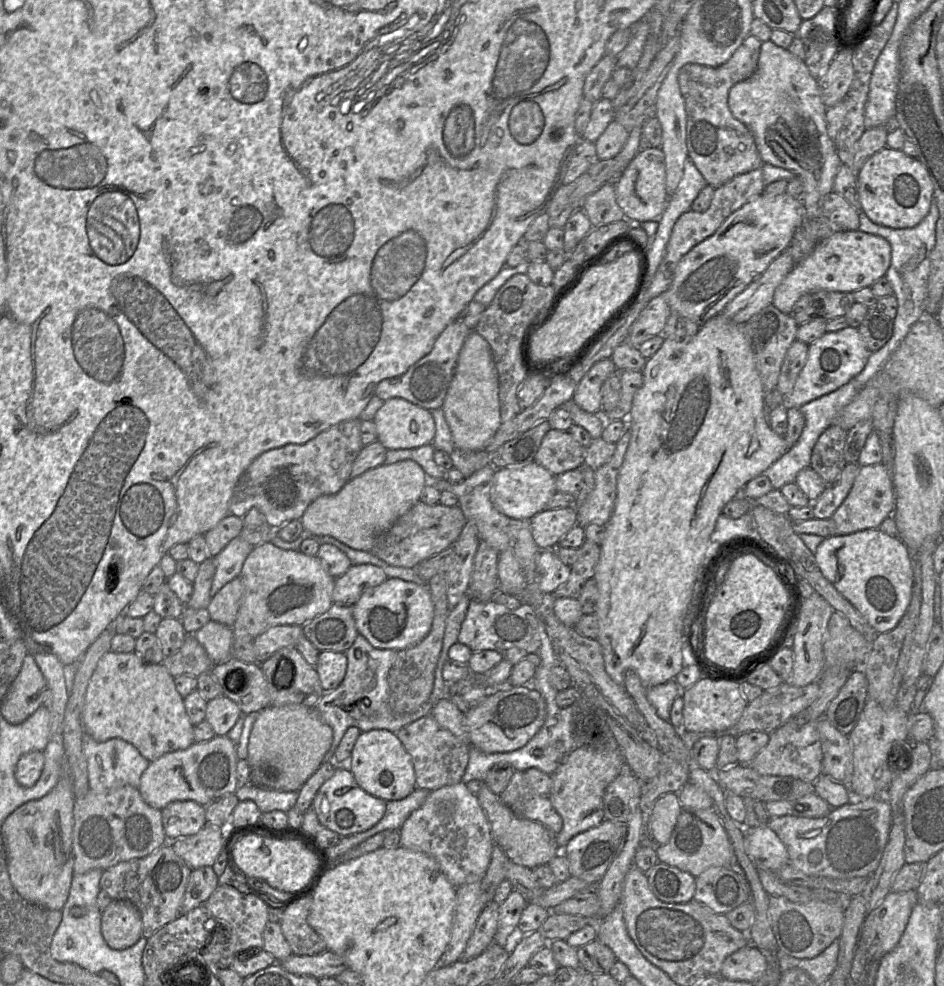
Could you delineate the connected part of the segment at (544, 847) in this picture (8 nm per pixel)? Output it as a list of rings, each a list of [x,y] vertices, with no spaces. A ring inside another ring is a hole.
[[[484,782],[476,797],[490,822],[494,844],[515,864],[534,869],[537,866],[548,864],[561,851],[556,842],[556,835],[551,830],[540,822],[516,815]]]

